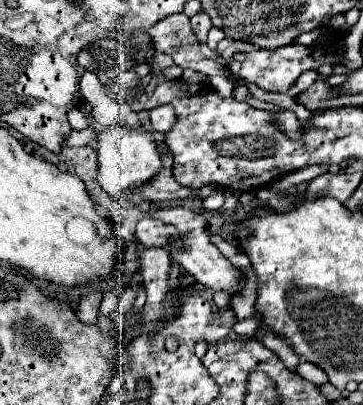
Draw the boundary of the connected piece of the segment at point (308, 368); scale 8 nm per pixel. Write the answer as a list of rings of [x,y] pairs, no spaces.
[[[301,361],[301,363],[297,365],[297,373],[299,373],[303,379],[307,379],[307,381],[311,381],[311,383],[315,383],[315,385],[323,385],[323,383],[327,381],[327,373],[325,373],[323,369],[315,367],[313,363],[307,363],[307,361]]]

